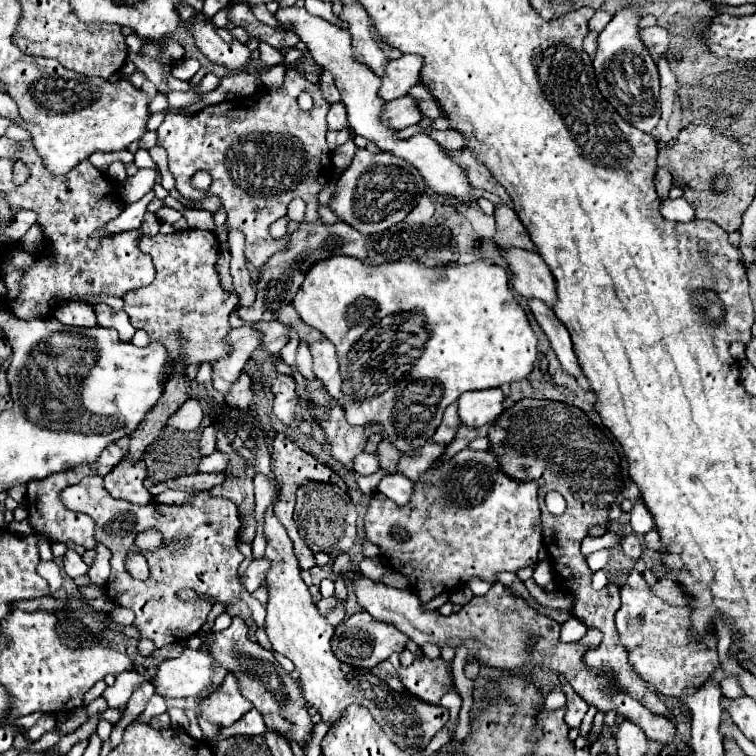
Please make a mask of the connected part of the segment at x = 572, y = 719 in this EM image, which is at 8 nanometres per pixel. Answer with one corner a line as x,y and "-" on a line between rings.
560,676
560,682
562,682
564,694
566,694
566,698
568,698
568,700
566,700
566,708
568,708
568,712
566,712
566,724
568,724
570,728
576,728
576,726
580,726
580,722
582,722
586,710
588,710
588,704
580,698
578,692
574,692
574,688
566,682
564,676

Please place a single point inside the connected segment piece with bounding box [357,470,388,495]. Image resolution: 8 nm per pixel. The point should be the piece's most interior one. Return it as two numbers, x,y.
368,484

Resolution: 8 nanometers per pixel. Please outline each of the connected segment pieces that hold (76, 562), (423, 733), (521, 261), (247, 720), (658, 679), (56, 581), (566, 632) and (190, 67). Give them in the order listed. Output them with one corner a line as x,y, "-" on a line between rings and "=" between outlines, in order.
66,550
66,554
62,556
62,564
64,564
64,572
70,578
78,578
88,572
88,566
82,562
82,558
74,550
=
274,496
272,504
264,514
264,538
266,538
264,558
270,560
270,570
266,572
268,604
264,626
272,642
272,650
294,662
296,670
300,672
298,682
302,696
320,714
322,722
334,726
350,704
362,704
370,710
378,726
400,750
424,750
434,738
434,734
446,726
450,718
448,710
442,706
426,704
424,700
412,696
412,692
406,690
406,686
398,678
398,672
388,660
374,668
358,670
350,664
340,662
334,656
330,646
334,628
320,616
308,592
308,586
300,578
300,566
292,550
292,540
288,538
286,528
280,524
280,520
274,516
276,502
278,496
=
498,248
512,272
512,286
524,298
538,298
550,308
556,302
556,282
544,260
530,250
=
256,708
248,710
236,724
228,726
228,728
222,728
220,734
214,738
214,742
210,742
210,746
216,746
216,740
222,740
222,738
228,738
228,736
260,736
266,732
266,726
264,726
264,720
260,716
260,712
=
630,572
620,594
622,606
616,612
616,628
620,644
628,652
628,662
638,676
650,682
656,692
664,696
680,696
688,686
702,686
718,668
716,636
706,634
702,640
696,640
688,630
690,608
664,604
650,592
638,572
=
50,560
50,562
40,562
40,564
38,564
38,572
40,572
42,578
48,580
50,588
52,588
52,592
50,592
50,596
52,596
52,594
62,586
62,570
60,570
60,566
58,566
54,560
=
570,616
570,620
566,620
566,622
562,624
560,640
564,640
564,642
578,642
584,634
586,634
586,626
584,626
578,618
=
182,58
172,64
170,74
178,80
190,80
196,74
196,68
200,68
200,62
196,58

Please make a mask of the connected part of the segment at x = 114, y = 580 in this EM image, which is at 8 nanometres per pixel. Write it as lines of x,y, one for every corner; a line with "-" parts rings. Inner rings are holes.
86,476
80,484
68,486
62,492
62,500
66,508
84,512
94,520
96,540
112,552
106,596
136,614
134,626
138,628
140,638
152,640
156,648
184,642
200,632
212,610
212,602
208,602
206,596
222,604
232,604
238,600
238,594
244,592
238,580
238,566
244,560
236,540
240,518
236,504
228,498
214,498
208,492
196,492
194,498
184,504
150,502
140,506
108,496
102,488
100,476
-
150,528
162,532
164,542
156,550
140,550
136,546
136,534
-
134,550
140,550
148,560
150,578
146,582
134,580
124,568
126,554
-
182,588
192,588
196,592
194,600
178,600
174,594

